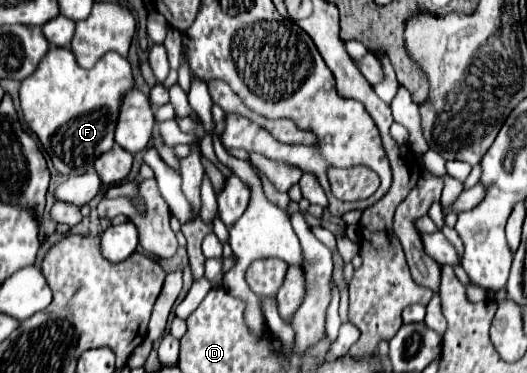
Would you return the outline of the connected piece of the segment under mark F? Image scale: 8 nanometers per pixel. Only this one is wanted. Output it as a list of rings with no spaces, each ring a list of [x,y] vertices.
[[[51,47],[33,75],[21,81],[19,101],[25,123],[39,137],[55,169],[63,175],[83,175],[99,155],[113,147],[119,103],[135,81],[131,65],[117,53],[107,53],[93,69],[81,69],[69,49]]]

